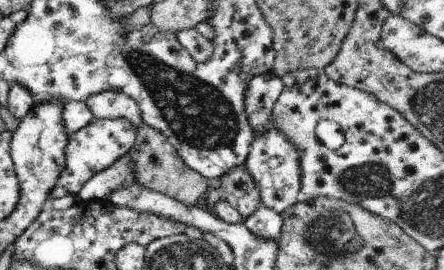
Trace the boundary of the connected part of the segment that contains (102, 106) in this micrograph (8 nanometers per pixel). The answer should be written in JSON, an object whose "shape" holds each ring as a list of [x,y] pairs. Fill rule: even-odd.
{"shape":[[[102,91],[96,95],[90,95],[84,103],[93,119],[126,119],[135,128],[140,125],[141,117],[138,106],[120,91]]]}

